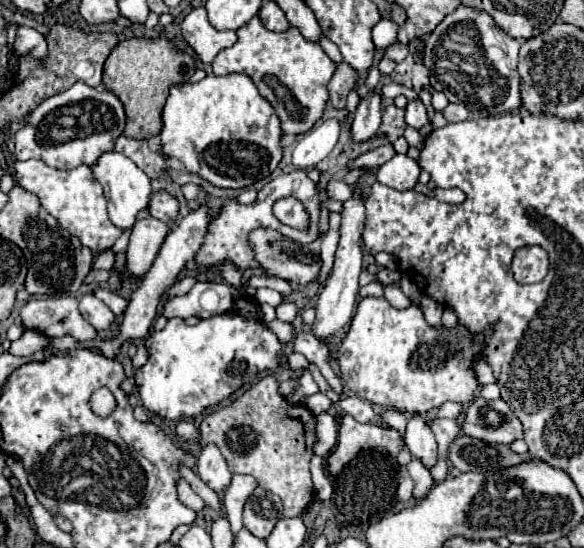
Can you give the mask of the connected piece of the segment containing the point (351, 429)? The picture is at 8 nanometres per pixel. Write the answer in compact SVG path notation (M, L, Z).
M345 415L341 419L337 447L327 457L327 471L331 475L341 473L341 469L361 451L361 449L379 449L389 457L397 457L403 445L395 429L381 429L375 425L357 423L353 417Z

